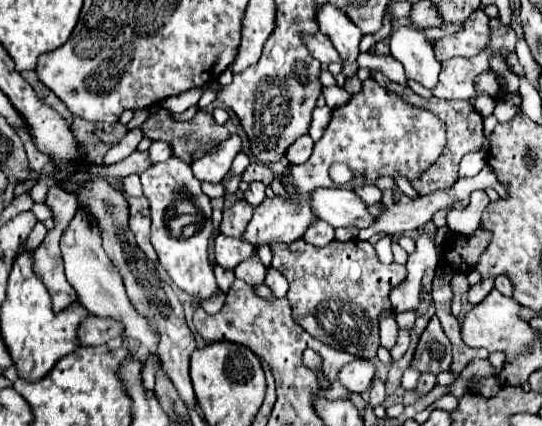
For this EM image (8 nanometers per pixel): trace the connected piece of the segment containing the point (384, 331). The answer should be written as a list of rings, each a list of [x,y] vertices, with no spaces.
[[[383,311],[379,315],[379,333],[381,333],[381,345],[385,349],[391,349],[397,341],[397,335],[399,335],[399,325],[395,321],[393,311]]]

